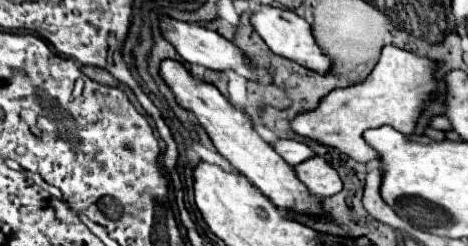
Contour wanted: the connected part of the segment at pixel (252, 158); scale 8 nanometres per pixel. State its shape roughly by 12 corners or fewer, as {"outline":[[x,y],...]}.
{"outline":[[160,62],[178,106],[278,208],[322,214],[320,198],[214,84]]}

